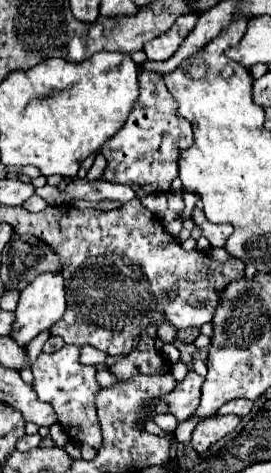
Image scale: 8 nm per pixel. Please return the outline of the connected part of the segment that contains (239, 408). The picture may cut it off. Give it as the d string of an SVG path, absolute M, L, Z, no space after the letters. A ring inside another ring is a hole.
M234 399L228 401L224 407L220 407L218 415L238 415L238 417L246 417L252 411L254 403L250 399Z

